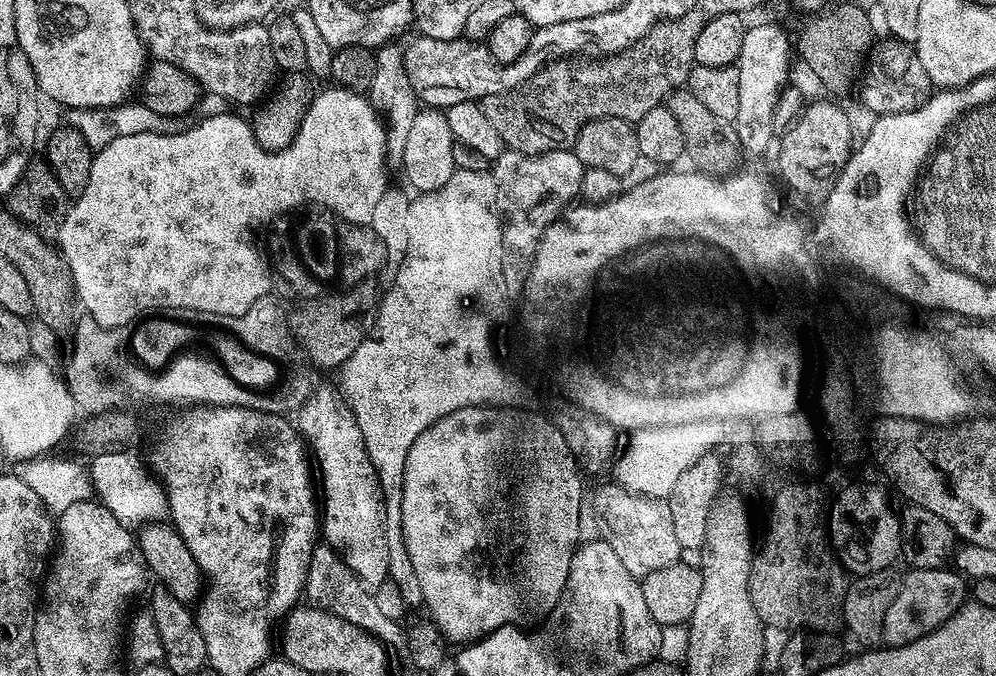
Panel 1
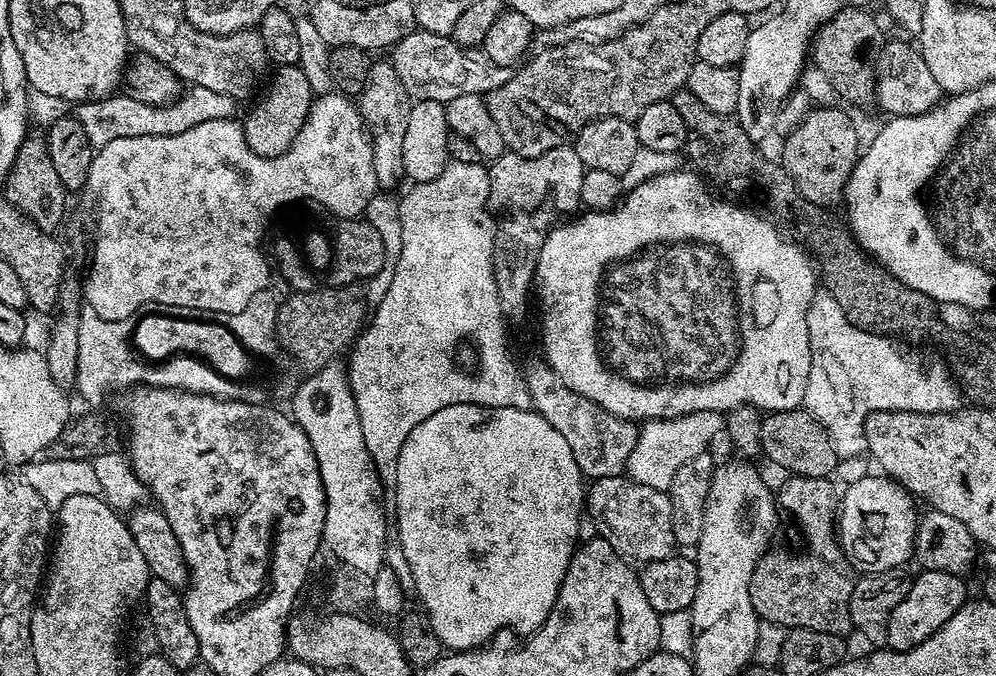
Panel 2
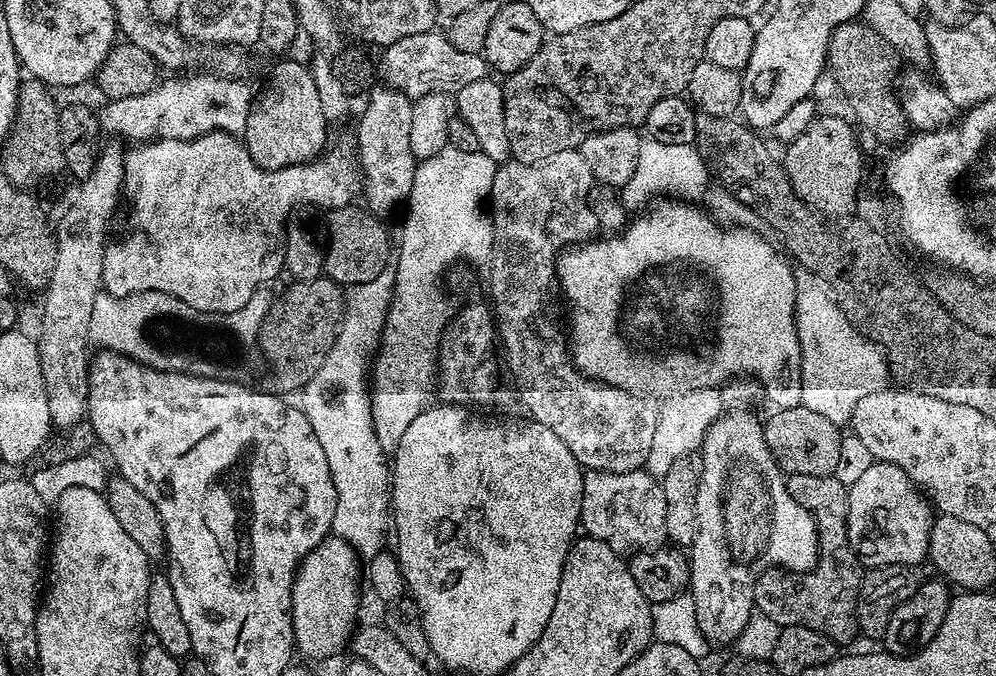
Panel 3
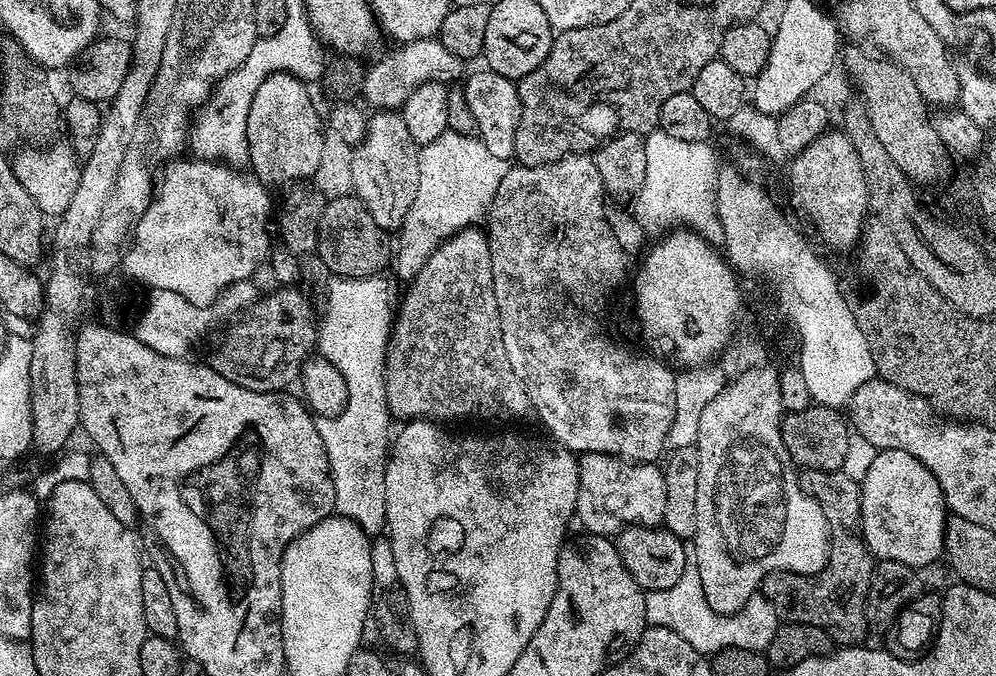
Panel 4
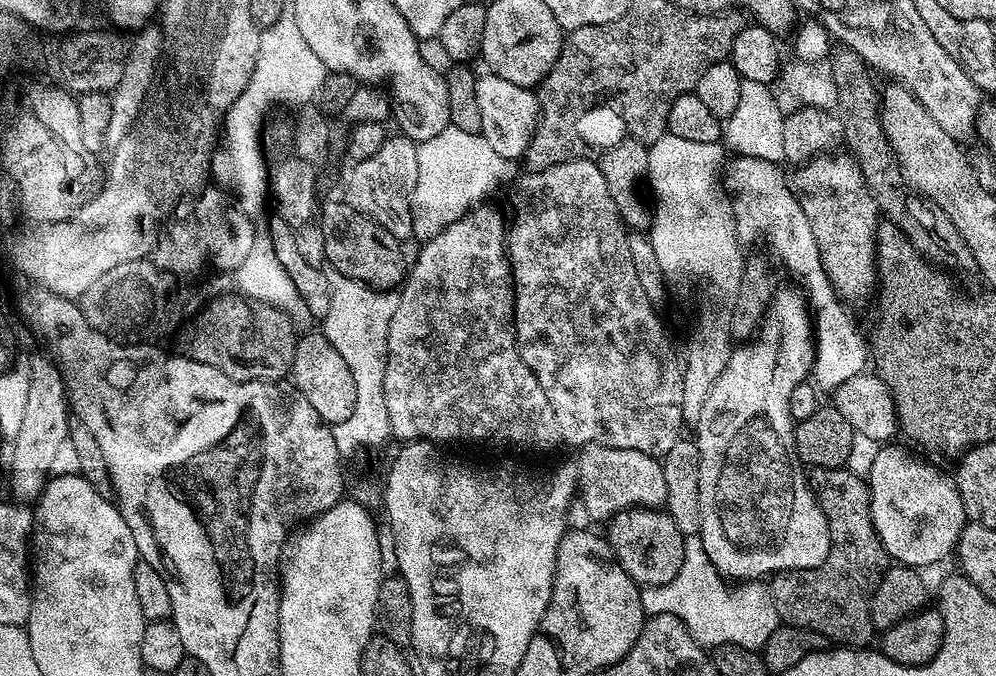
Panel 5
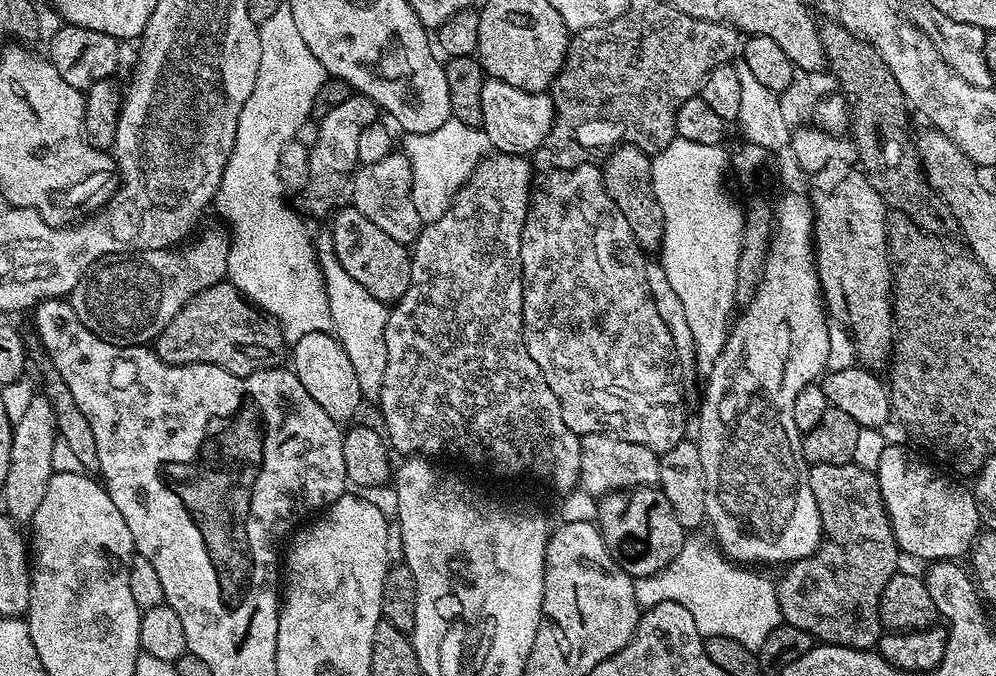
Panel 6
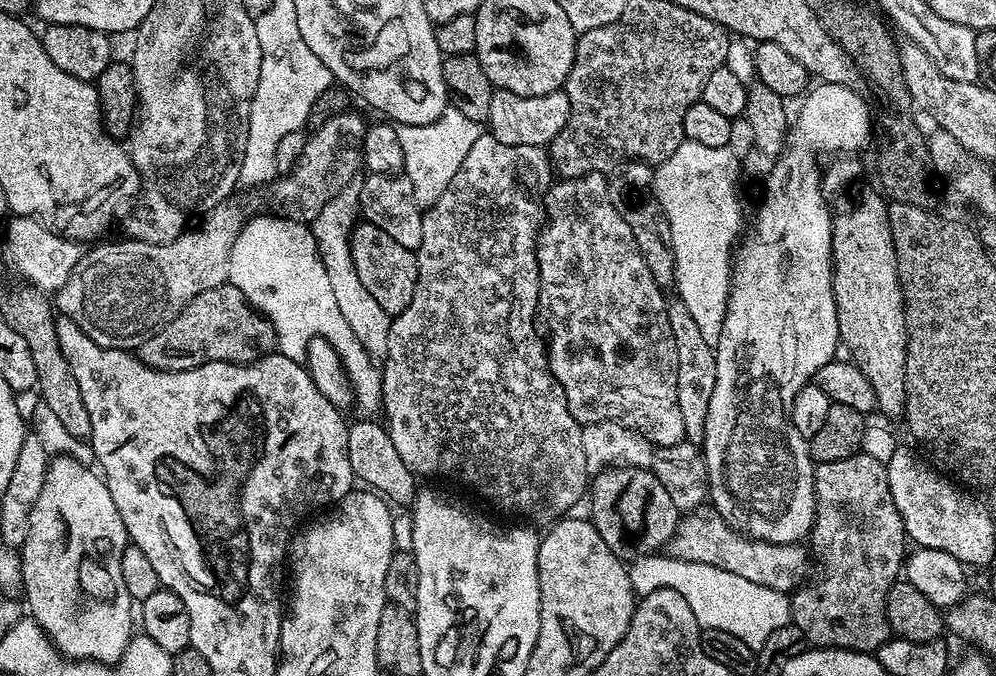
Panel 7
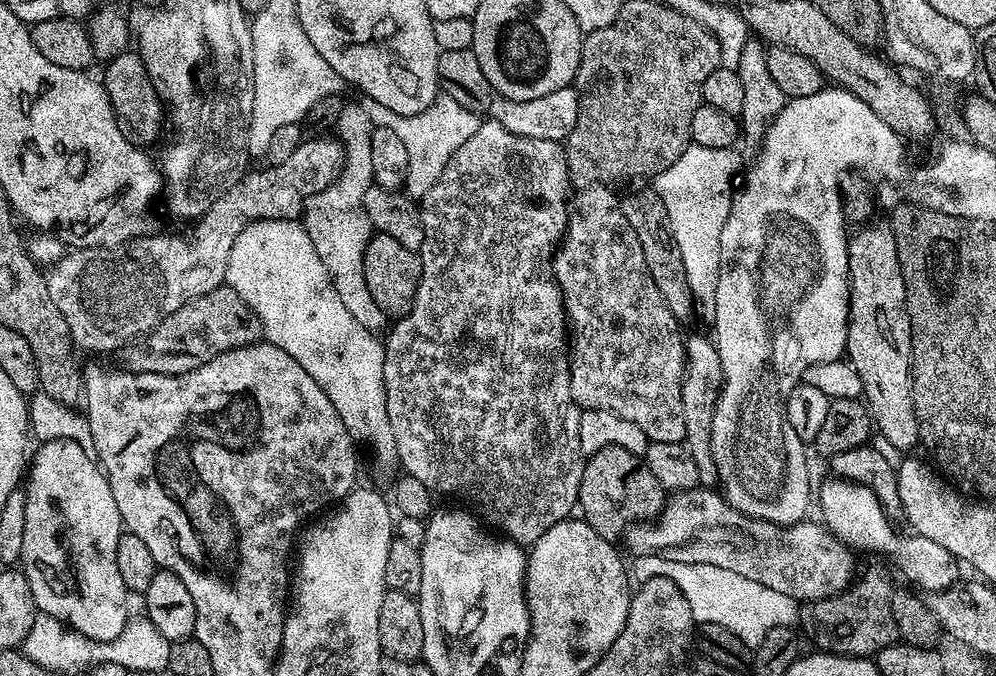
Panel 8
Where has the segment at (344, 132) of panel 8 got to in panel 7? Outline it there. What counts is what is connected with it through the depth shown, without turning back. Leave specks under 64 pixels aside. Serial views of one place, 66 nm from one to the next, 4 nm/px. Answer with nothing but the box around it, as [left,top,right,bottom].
[311,183,392,358]

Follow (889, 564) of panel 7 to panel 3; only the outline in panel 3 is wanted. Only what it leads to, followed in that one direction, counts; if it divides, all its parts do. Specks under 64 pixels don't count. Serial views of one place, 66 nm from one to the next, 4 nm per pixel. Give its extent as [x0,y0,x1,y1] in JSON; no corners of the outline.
[752,474,864,646]

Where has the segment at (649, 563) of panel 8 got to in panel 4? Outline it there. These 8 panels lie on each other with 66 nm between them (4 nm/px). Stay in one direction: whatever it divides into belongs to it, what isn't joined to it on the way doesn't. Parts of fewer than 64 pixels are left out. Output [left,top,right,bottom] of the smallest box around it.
[644,566,778,654]

